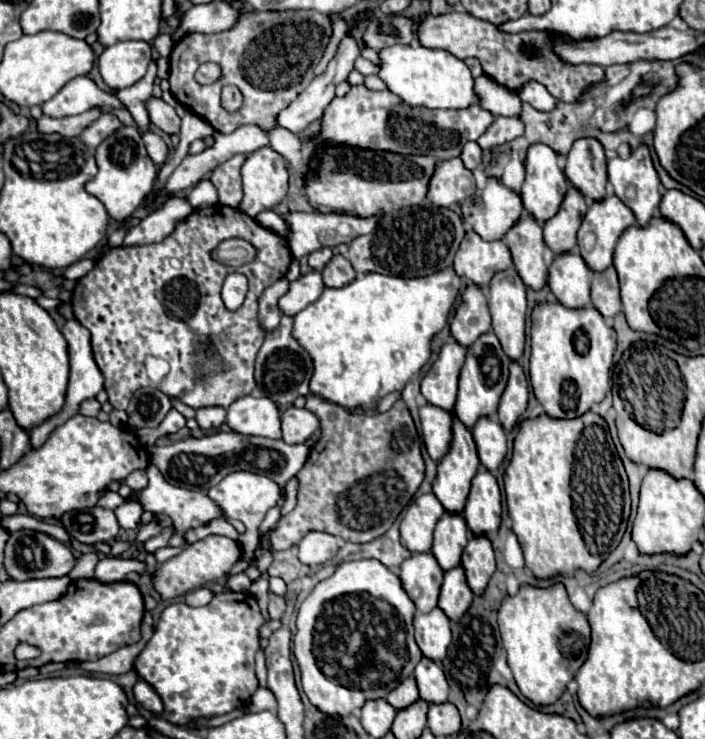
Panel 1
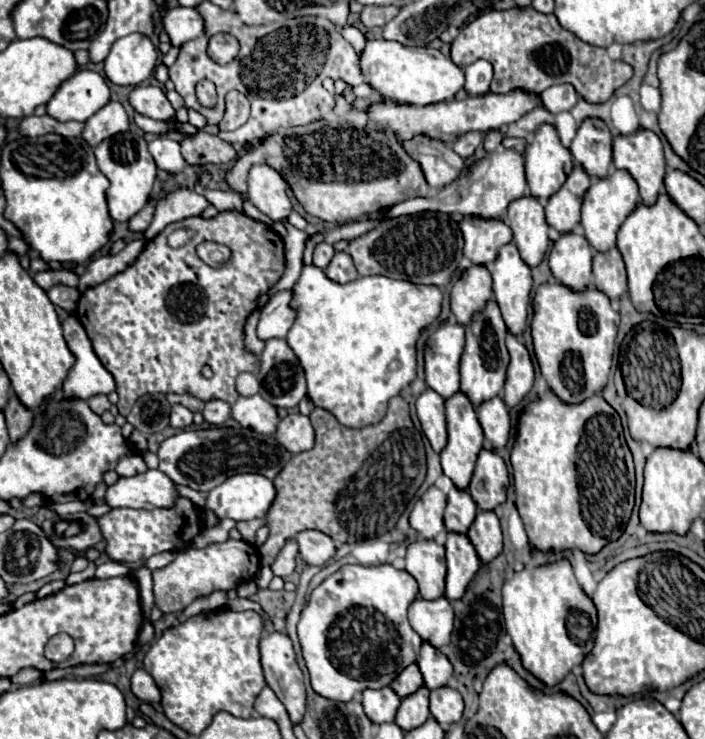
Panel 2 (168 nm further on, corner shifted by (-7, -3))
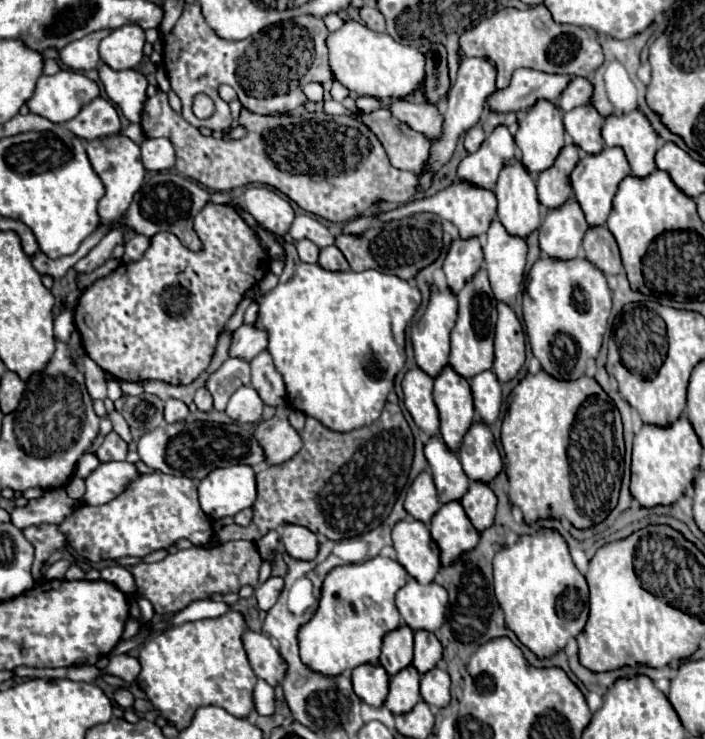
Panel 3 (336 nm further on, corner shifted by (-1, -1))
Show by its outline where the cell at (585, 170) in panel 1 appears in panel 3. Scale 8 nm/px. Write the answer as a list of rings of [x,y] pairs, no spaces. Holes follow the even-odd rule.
[[[592,105],[574,107],[572,111],[564,113],[566,133],[570,135],[572,143],[578,145],[578,149],[588,155],[600,153],[604,149],[604,141],[600,135],[602,121],[604,117]]]

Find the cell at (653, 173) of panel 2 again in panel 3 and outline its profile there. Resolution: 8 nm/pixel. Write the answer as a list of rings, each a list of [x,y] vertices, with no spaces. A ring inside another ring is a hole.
[[[638,109],[628,115],[610,115],[602,127],[602,139],[606,147],[624,149],[634,177],[654,173],[654,155],[660,147],[660,139]]]

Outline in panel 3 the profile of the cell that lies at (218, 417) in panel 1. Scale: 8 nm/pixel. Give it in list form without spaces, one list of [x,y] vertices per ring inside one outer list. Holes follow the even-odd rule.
[[[198,389],[198,391],[196,391],[196,397],[194,397],[194,403],[196,403],[196,407],[198,407],[200,411],[204,411],[204,413],[212,411],[212,407],[214,407],[214,399],[212,399],[212,395],[210,395],[208,389]]]

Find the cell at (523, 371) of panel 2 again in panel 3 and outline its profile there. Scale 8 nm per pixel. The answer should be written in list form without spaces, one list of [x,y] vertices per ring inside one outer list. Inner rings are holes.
[[[498,303],[498,323],[496,323],[496,357],[494,357],[494,375],[500,383],[512,381],[524,365],[526,345],[524,331],[514,315],[514,311],[506,303]]]

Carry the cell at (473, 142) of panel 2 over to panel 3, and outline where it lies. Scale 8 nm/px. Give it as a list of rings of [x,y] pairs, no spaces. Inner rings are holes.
[[[396,101],[388,109],[390,109],[390,113],[394,117],[408,123],[414,131],[418,131],[418,133],[422,133],[422,135],[426,135],[430,139],[442,137],[444,115],[442,115],[440,107],[434,107],[434,105],[426,103],[426,101],[420,101],[420,103]]]

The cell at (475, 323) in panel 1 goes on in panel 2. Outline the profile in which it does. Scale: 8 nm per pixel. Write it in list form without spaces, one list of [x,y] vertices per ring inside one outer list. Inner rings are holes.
[[[472,265],[470,269],[466,269],[450,291],[452,313],[454,313],[454,317],[460,325],[468,325],[472,321],[472,315],[476,311],[480,311],[480,307],[484,307],[484,303],[488,299],[492,299],[492,277],[490,277],[490,271],[484,265]]]

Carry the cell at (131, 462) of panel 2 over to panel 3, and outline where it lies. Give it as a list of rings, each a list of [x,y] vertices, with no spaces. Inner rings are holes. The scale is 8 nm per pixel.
[[[110,431],[106,435],[106,441],[96,449],[96,457],[100,461],[124,461],[126,455],[128,455],[128,445],[114,431]]]

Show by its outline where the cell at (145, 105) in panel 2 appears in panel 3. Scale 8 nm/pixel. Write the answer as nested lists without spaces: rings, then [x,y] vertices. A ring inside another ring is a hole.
[[[100,65],[100,79],[108,98],[116,103],[129,121],[139,124],[144,103],[148,98],[146,77],[134,69],[112,71],[110,67]]]

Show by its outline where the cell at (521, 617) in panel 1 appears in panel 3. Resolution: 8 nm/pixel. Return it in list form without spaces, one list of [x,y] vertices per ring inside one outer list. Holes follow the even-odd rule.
[[[538,531],[530,537],[520,537],[520,541],[510,547],[502,549],[494,557],[494,593],[498,605],[504,611],[504,619],[510,631],[526,645],[538,659],[548,659],[562,651],[570,639],[576,639],[582,633],[586,619],[588,619],[588,585],[582,573],[574,567],[570,559],[570,551],[566,541],[556,531]],[[570,589],[570,601],[560,601],[564,593]]]

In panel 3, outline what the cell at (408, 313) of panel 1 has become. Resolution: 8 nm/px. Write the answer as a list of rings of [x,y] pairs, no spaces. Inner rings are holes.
[[[264,229],[274,241],[286,249],[286,267],[280,275],[278,285],[266,295],[258,297],[260,313],[256,327],[268,331],[268,351],[276,363],[276,369],[282,373],[288,393],[288,403],[316,417],[332,431],[352,431],[364,425],[372,425],[386,403],[388,393],[394,387],[396,373],[404,367],[404,329],[418,311],[422,303],[422,293],[416,285],[396,277],[384,275],[380,271],[326,271],[320,265],[310,265],[300,261],[294,243],[288,243],[284,237]]]

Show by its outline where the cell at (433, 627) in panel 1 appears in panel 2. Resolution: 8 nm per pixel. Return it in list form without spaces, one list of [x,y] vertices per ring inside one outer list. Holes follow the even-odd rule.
[[[416,597],[408,607],[408,621],[424,641],[440,649],[442,645],[448,645],[454,627],[454,611],[446,597],[432,601]]]

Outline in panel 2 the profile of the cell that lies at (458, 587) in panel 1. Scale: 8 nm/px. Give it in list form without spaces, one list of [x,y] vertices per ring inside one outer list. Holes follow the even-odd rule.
[[[448,531],[444,547],[446,547],[446,565],[448,565],[446,597],[460,599],[460,595],[464,595],[464,587],[468,587],[468,583],[472,581],[472,575],[476,575],[480,559],[472,541],[464,533]]]

